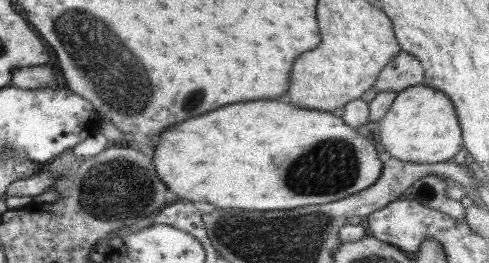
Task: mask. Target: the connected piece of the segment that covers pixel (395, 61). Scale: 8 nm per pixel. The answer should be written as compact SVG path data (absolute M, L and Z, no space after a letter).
M401 50L377 76L374 88L377 92L402 92L404 89L422 85L424 82L424 68L420 61L412 54Z

